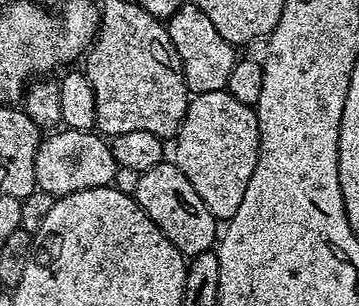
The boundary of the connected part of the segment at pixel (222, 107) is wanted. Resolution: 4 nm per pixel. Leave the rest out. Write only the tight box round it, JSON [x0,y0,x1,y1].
[173,89,259,220]

